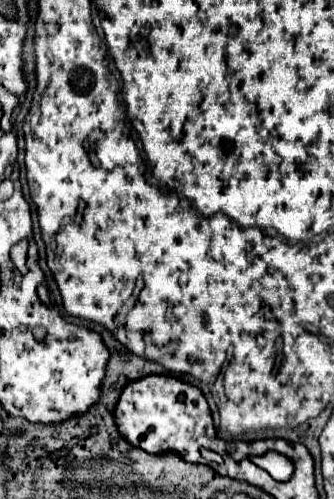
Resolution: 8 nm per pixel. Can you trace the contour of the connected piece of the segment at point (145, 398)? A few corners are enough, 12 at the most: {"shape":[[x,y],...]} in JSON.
{"shape":[[147,375],[121,391],[119,433],[147,453],[229,461],[199,387]]}

